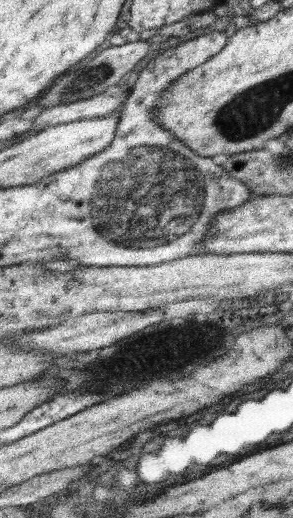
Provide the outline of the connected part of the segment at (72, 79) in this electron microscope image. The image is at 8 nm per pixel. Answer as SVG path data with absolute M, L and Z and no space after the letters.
M143 40L129 42L124 46L111 46L95 56L93 60L82 61L80 64L77 64L75 68L69 70L69 72L65 72L65 74L63 74L60 78L57 78L57 82L53 82L54 84L51 86L51 90L49 90L47 94L43 94L45 98L41 98L41 100L39 100L39 102L35 102L35 104L39 104L39 106L44 105L45 108L49 108L59 104L85 100L96 95L104 94L105 90L108 90L111 86L117 85L117 82L121 82L121 80L123 80L123 76L128 76L131 70L135 70L135 66L137 66L137 64L139 64L139 62L141 62L147 54L151 53L151 48L153 48L153 44Z

